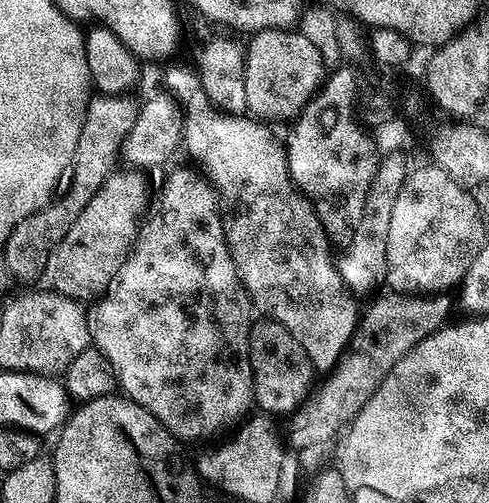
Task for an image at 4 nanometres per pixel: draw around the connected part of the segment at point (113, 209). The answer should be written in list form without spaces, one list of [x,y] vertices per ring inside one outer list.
[[[125,168],[110,174],[108,180],[88,200],[88,208],[80,212],[68,236],[58,245],[46,266],[45,281],[69,298],[97,300],[114,285],[122,265],[128,260],[140,233],[140,223],[147,217],[152,202],[152,190],[146,187],[141,169]]]

